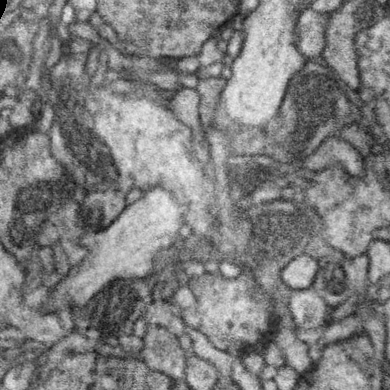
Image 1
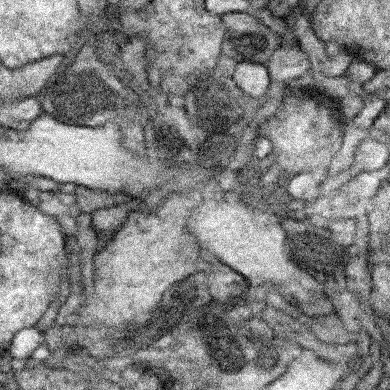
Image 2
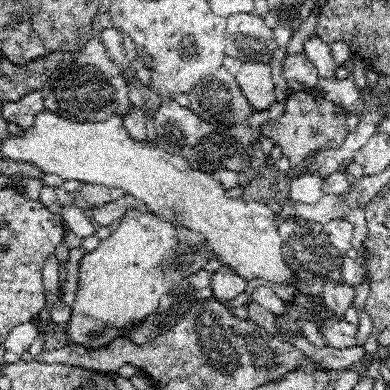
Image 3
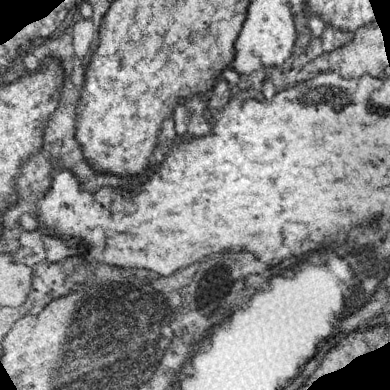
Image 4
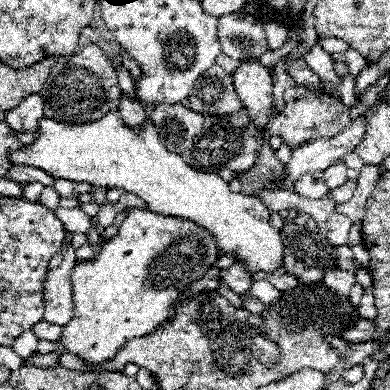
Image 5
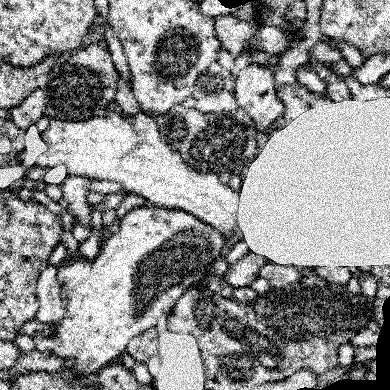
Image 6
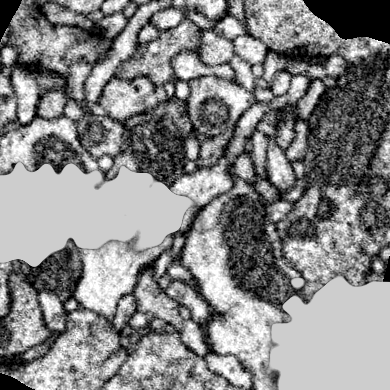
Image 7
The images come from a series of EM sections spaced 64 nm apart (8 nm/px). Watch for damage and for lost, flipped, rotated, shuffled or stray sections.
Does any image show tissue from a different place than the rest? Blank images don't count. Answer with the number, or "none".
4

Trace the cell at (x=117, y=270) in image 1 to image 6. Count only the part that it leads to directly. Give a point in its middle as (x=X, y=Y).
(x=129, y=150)

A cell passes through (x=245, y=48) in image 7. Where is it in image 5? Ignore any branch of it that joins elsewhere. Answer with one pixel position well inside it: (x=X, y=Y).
(x=345, y=193)

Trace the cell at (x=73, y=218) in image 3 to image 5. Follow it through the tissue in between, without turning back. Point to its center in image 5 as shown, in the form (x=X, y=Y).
(x=75, y=220)

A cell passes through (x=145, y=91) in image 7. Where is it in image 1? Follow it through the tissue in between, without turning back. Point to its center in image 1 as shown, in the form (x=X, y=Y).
(x=301, y=272)

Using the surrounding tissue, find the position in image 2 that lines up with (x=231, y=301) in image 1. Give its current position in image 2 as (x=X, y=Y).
(x=293, y=140)

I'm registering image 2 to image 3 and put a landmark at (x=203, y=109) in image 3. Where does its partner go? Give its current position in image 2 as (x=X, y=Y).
(x=200, y=109)

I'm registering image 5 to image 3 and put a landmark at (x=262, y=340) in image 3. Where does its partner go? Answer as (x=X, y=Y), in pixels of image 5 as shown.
(x=267, y=338)

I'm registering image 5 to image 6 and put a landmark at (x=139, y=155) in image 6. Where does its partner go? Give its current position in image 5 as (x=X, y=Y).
(x=139, y=156)

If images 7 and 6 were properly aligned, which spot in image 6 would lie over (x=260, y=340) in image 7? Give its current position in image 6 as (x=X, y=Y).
(x=86, y=311)

